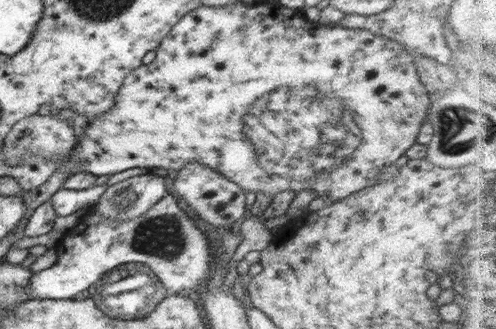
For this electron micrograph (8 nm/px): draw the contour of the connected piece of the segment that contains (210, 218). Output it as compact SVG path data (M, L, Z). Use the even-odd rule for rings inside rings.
M192 161L177 170L176 178L173 179L173 188L174 190L168 192L172 192L171 194L179 202L184 202L186 206L193 208L194 214L204 222L215 227L229 228L246 210L246 191L220 172L198 161Z

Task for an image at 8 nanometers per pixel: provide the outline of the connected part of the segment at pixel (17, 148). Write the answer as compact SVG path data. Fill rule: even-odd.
M68 112L42 116L38 113L19 120L9 131L3 142L3 156L7 164L21 164L21 159L28 157L30 150L41 153L45 158L66 156L75 146L74 127L68 123Z

